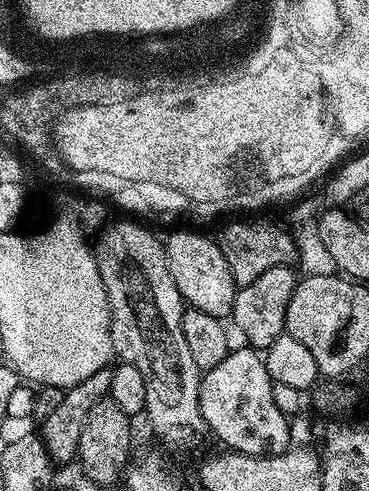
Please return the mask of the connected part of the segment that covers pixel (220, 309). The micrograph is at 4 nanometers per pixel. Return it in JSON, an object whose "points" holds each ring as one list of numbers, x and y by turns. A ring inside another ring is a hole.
{"points":[[176,231,166,239,166,250,170,277,174,277,174,285,185,304,221,320,231,316,238,288,230,273,230,265,226,265,226,257,222,257,219,242,196,231]]}

